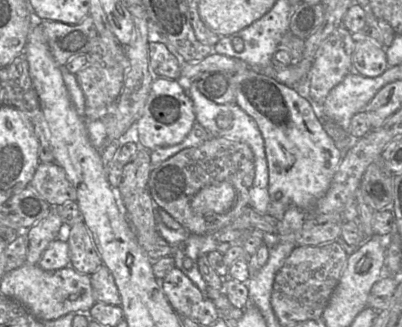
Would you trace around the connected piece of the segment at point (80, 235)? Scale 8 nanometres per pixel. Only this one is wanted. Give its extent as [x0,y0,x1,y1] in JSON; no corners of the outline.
[66,222,103,275]

